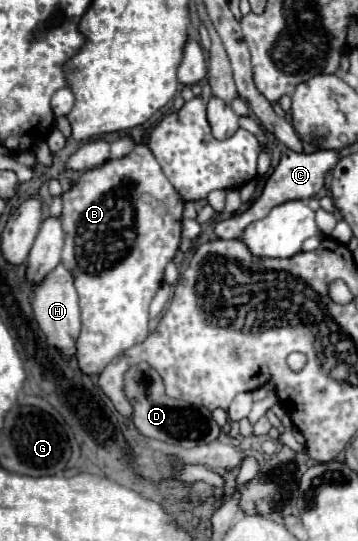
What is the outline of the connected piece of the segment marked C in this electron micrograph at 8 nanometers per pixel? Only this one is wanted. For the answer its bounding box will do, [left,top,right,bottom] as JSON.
[215,149,339,239]

